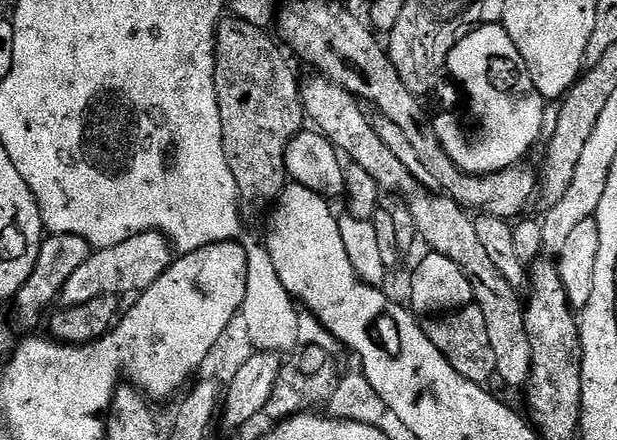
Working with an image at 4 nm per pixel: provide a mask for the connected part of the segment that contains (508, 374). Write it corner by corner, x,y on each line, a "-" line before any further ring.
312,73
312,76
306,78
300,84
300,100
304,102
304,113
309,120
312,119
315,130
323,134
332,142
337,151
343,153
351,162
362,165
362,169
366,169
374,181
381,189
381,192
392,195
400,195
403,206
410,213
410,217
414,221
416,230
421,240
425,239
429,243
431,250
438,254
445,255
451,261
461,267
462,272
470,281
472,286
472,298
474,303
480,307
482,313
485,314
487,336
490,337
491,348
494,349
495,364
497,366
496,375
498,379
505,383
508,387
523,388
528,382
528,378
532,376
532,346
530,345
530,337
526,333
526,325
524,324
525,304
518,296
517,288
510,285
510,281
506,281
506,277
502,277
502,273
498,273
498,269
494,266
494,261
490,261
490,257
486,254
486,249
482,245
482,241
478,241
478,233
476,232
476,224
473,216
469,214
465,208
457,205
449,195
437,193
435,190
429,189
421,185
410,173
410,169
406,169
406,165
402,165
402,161
398,161
398,157
394,157
394,153
390,153
390,149
386,149
386,141
382,141
382,137
378,137
376,132
376,124
363,111
361,100
347,91
345,87
340,87
333,83
330,79
325,79
319,73

